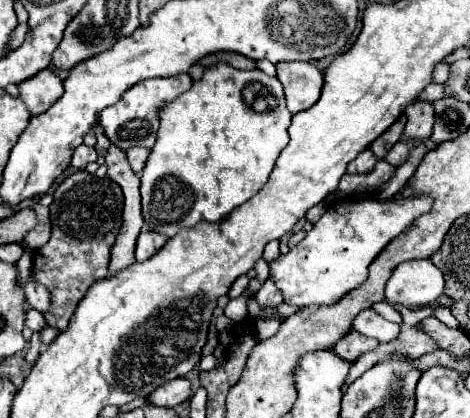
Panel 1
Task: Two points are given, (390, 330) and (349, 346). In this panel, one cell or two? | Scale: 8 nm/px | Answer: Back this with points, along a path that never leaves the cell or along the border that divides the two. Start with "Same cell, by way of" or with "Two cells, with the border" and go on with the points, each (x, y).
Two cells, with the border (351, 330), (356, 330), (358, 331), (358, 333), (365, 335), (365, 337), (377, 339), (379, 343)

